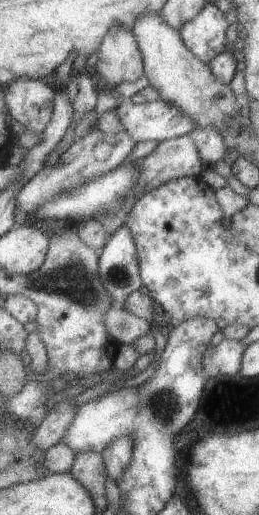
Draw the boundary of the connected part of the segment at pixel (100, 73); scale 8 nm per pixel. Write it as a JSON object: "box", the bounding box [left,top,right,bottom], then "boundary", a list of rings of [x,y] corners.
{"box":[93,28,145,86],"boundary":[[[110,28],[97,54],[93,73],[100,83],[117,86],[123,81],[135,82],[145,75],[142,52],[134,32],[129,28]]]}

